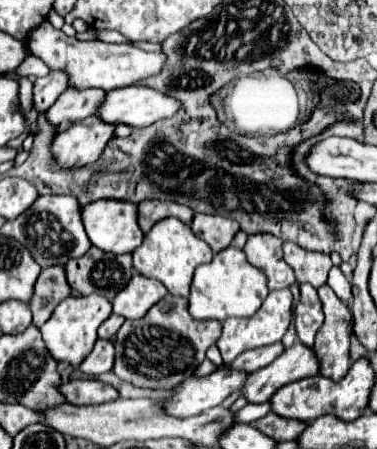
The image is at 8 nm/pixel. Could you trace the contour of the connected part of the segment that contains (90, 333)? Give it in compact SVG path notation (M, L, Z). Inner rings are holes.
M83 295L83 297L67 297L63 299L49 321L39 329L45 341L47 351L53 355L55 361L65 361L77 367L93 349L97 341L99 325L111 315L111 303L103 295Z

